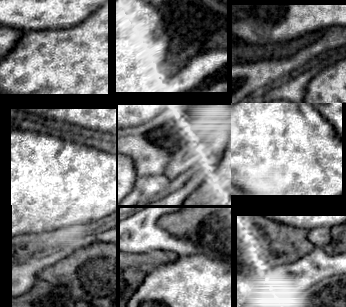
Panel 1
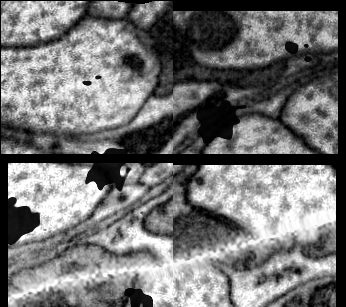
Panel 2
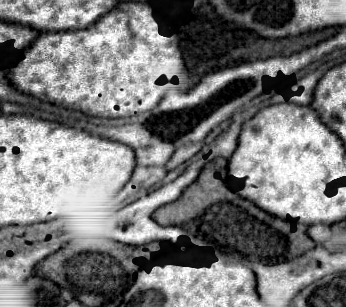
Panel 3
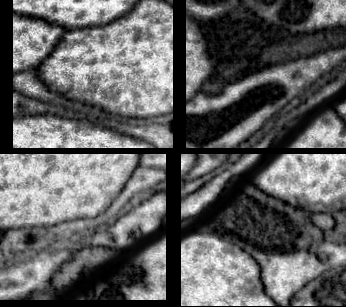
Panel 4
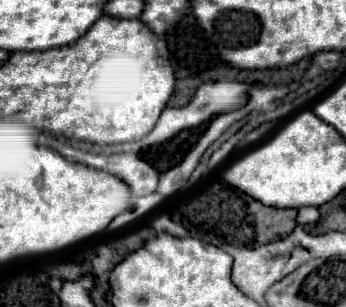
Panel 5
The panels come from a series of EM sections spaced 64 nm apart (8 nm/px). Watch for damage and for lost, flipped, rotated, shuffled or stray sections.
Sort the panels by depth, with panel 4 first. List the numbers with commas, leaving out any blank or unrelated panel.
4, 3, 1, 5, 2

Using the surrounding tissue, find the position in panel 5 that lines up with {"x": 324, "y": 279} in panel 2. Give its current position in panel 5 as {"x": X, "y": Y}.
{"x": 323, "y": 258}

